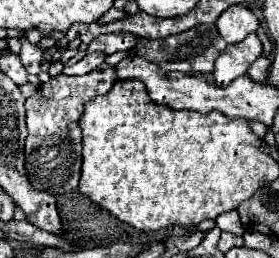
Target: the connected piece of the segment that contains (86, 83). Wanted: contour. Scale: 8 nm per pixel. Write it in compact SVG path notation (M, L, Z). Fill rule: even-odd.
M102 63L82 77L52 77L48 83L40 85L30 99L26 99L26 171L30 183L36 189L60 195L78 187L82 165L82 131L78 121L82 117L84 103L94 99L96 95L108 93L116 79L116 67Z

